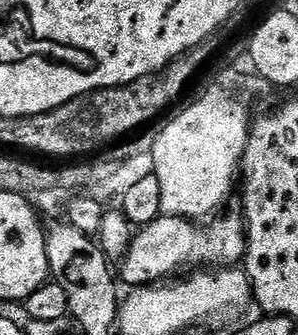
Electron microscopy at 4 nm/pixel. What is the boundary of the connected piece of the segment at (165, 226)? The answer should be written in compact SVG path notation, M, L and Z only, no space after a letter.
M241 211L225 212L215 215L209 221L210 225L195 222L185 216L165 214L150 224L141 225L135 231L128 254L120 262L121 283L129 286L154 286L175 274L185 273L182 272L185 268L194 268L197 264L237 265L234 263L237 260L239 263L246 254L246 221Z

